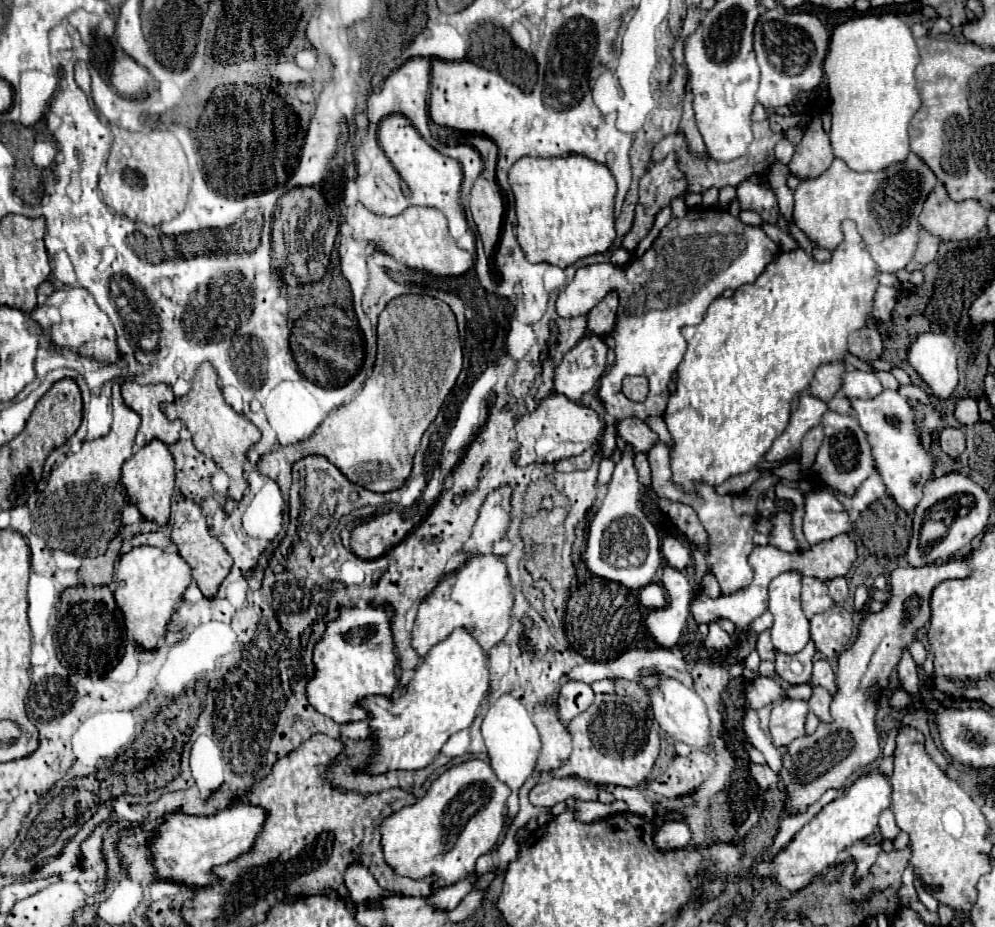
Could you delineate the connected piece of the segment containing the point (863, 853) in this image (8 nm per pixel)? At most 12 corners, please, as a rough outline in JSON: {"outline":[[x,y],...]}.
{"outline":[[857,842],[849,854],[857,860],[853,882],[867,878],[881,844]]}

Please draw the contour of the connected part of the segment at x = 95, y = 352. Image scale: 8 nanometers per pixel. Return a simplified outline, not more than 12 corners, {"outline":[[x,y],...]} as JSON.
{"outline":[[81,286],[55,290],[31,318],[53,344],[117,362],[115,328]]}

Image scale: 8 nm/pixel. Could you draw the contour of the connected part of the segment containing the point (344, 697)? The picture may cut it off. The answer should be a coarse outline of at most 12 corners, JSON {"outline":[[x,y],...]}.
{"outline":[[343,608],[313,648],[309,704],[337,724],[391,696],[391,612]]}

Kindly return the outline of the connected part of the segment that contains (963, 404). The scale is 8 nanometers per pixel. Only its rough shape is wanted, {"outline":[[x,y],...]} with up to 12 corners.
{"outline":[[959,400],[955,418],[961,424],[979,422],[977,402]]}

